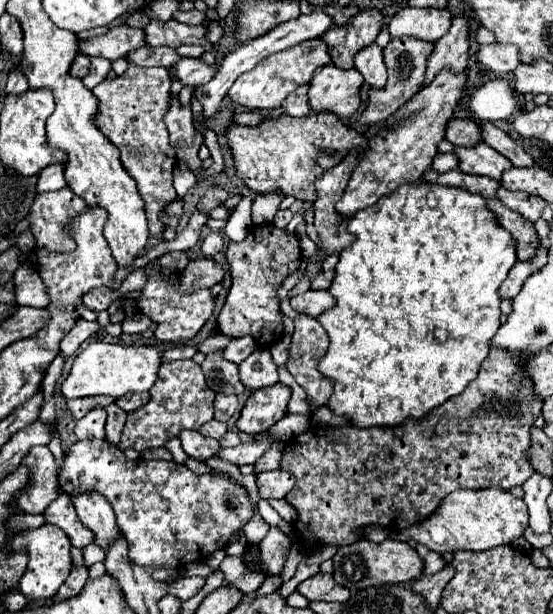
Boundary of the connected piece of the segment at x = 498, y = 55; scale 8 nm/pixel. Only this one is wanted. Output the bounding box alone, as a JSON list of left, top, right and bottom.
[478,43,522,73]

